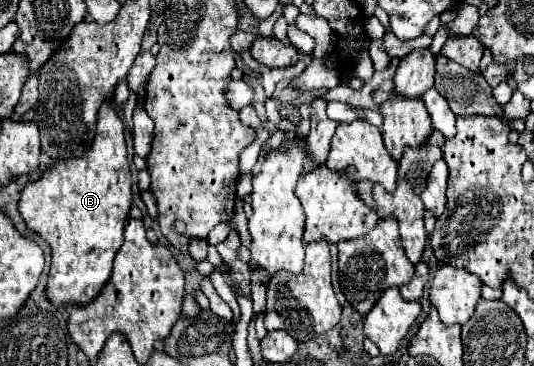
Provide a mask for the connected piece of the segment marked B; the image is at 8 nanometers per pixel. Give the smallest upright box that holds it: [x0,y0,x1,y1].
[18,101,132,307]

